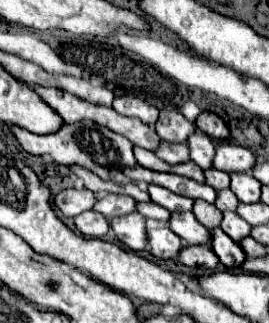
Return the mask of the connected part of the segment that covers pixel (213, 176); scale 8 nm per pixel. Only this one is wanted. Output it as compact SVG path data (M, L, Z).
M216 168L204 170L204 178L206 178L206 184L212 186L214 190L224 190L224 188L228 188L228 184L230 184L228 174L226 174L226 172L220 172L220 170L216 170Z

